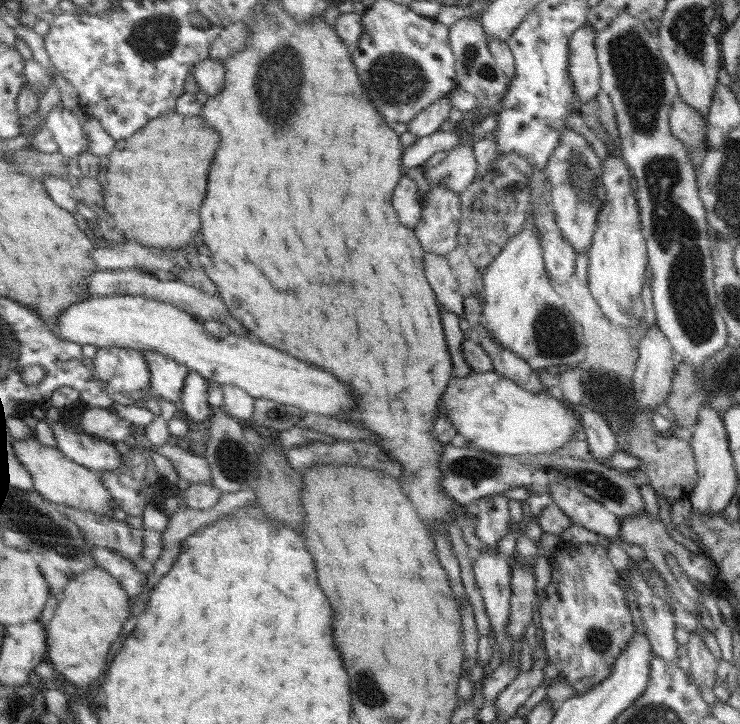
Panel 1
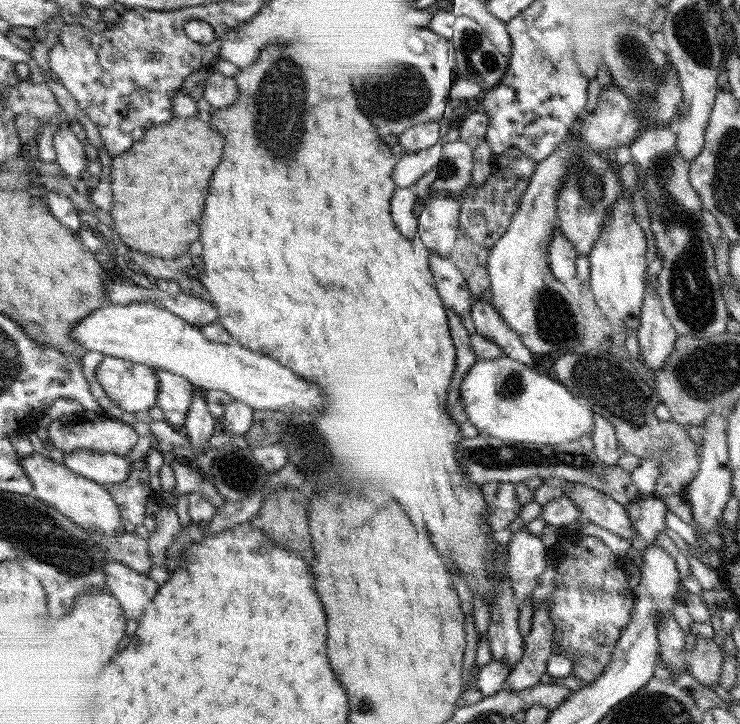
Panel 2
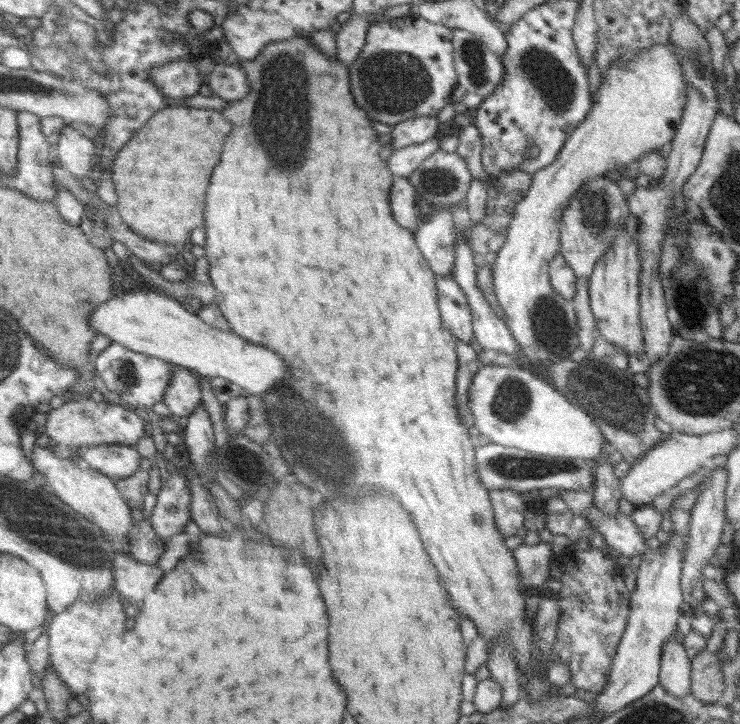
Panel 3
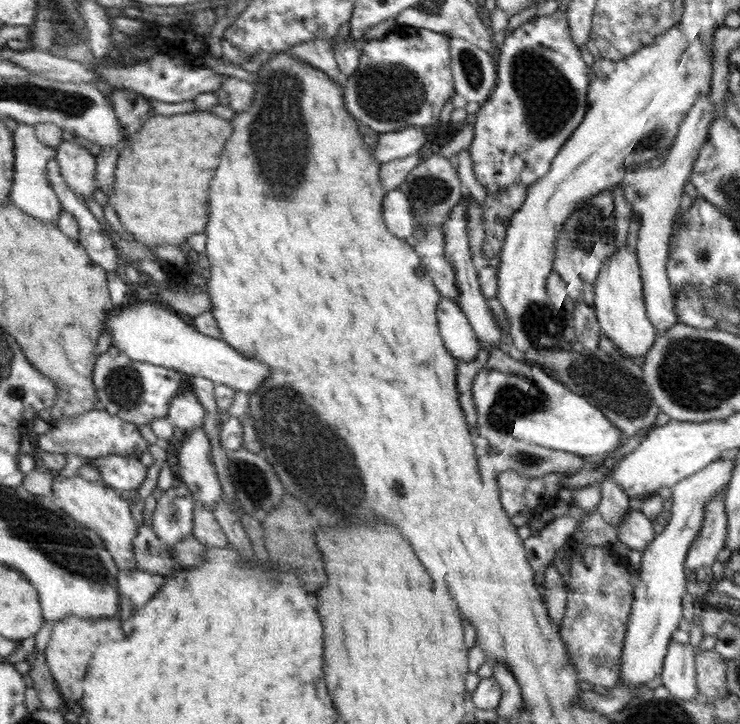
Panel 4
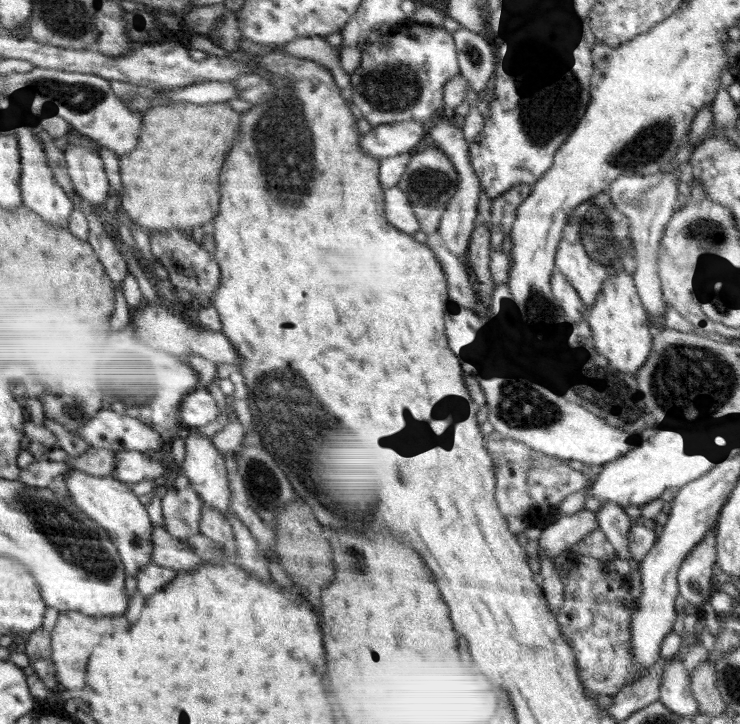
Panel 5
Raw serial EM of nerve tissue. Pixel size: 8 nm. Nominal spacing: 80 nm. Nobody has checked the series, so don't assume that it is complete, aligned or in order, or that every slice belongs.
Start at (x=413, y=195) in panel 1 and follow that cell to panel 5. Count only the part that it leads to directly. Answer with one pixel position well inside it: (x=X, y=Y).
(x=397, y=208)

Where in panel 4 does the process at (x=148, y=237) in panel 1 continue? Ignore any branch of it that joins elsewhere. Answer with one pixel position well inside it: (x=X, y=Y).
(x=163, y=177)

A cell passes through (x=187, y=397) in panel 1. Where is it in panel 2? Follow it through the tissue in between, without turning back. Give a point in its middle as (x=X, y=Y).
(x=199, y=425)

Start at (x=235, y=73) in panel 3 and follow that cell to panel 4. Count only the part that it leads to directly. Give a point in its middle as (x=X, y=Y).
(x=235, y=94)

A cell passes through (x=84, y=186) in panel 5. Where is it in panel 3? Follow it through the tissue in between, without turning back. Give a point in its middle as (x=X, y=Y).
(x=76, y=153)

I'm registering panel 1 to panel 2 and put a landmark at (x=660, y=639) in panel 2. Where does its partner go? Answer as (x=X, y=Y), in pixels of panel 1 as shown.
(x=659, y=650)

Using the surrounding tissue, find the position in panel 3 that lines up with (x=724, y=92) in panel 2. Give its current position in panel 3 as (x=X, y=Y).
(x=723, y=103)

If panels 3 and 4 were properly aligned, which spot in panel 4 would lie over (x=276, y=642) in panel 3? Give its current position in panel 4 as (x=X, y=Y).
(x=272, y=650)

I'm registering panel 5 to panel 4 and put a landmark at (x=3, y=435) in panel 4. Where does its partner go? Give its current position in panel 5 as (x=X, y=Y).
(x=7, y=427)

